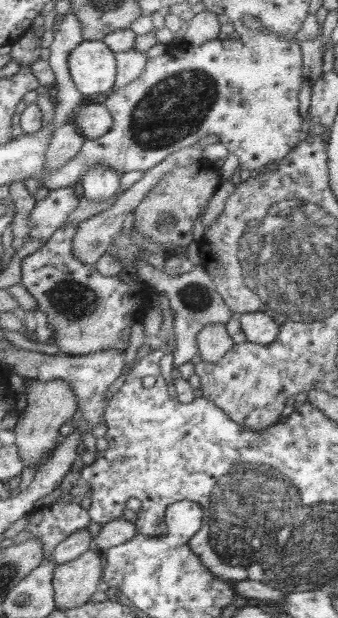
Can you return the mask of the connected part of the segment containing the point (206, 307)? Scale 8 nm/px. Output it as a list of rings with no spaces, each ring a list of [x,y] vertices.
[[[138,258],[140,266],[140,278],[150,285],[158,294],[164,294],[170,302],[173,319],[173,331],[175,332],[175,351],[170,357],[169,367],[178,367],[185,362],[191,362],[194,356],[198,355],[197,334],[206,325],[225,325],[233,318],[234,313],[228,308],[224,299],[216,292],[214,281],[208,276],[204,266],[194,266],[186,273],[179,275],[168,275],[158,270],[147,259]]]

